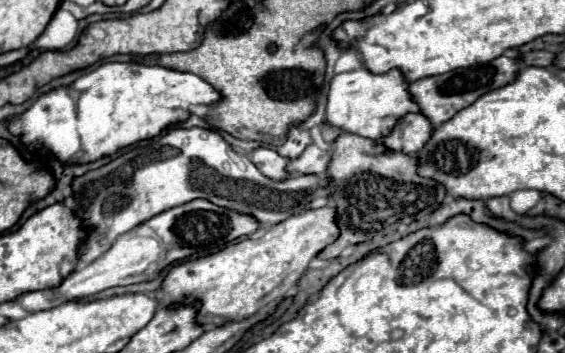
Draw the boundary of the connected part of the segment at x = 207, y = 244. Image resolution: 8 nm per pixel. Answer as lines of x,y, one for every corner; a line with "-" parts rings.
192,200
190,204
170,208
146,220
146,224
138,224
138,228
132,228
130,232
118,236
110,250
104,252
98,260
94,260
88,266
76,266
74,272
62,282
62,288
52,288
46,292
28,292
26,296
20,296
16,302
20,302
28,312
38,312
58,306
66,300
94,296
112,286
128,286
136,282
154,280
172,262
184,260
194,254
206,254
214,248
220,250
242,236
252,236
258,230
260,222
252,214
242,214
224,206
216,206
210,200

